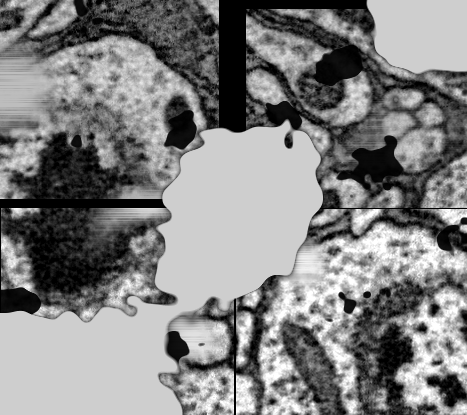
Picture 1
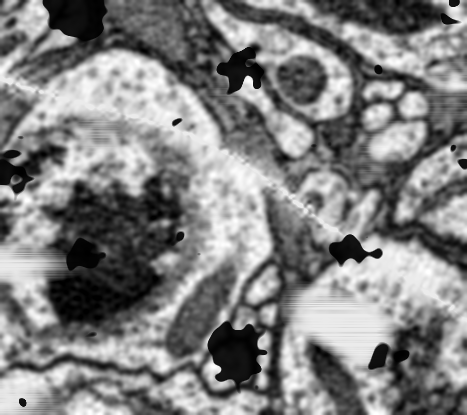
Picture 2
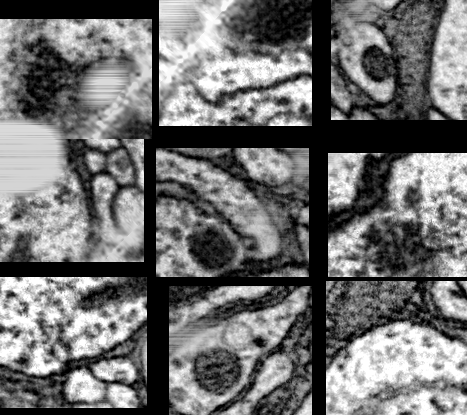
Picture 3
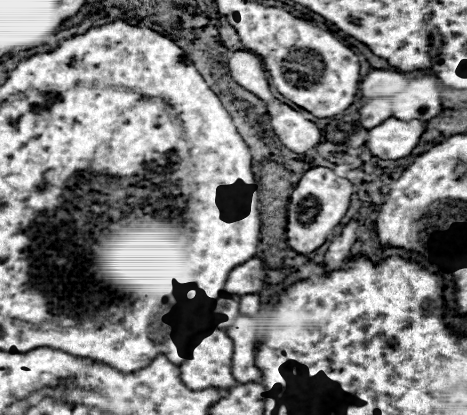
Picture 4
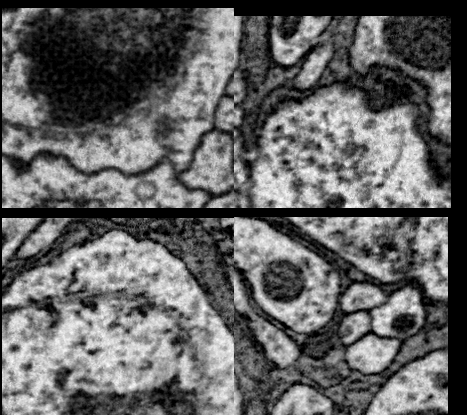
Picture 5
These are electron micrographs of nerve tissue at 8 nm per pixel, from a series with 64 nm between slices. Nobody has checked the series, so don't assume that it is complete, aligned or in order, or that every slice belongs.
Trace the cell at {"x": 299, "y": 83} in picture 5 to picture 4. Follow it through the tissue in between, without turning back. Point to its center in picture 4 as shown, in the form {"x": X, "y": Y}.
{"x": 338, "y": 251}

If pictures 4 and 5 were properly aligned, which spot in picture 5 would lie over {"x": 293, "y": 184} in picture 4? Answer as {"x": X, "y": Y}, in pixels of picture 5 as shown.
{"x": 274, "y": 400}

